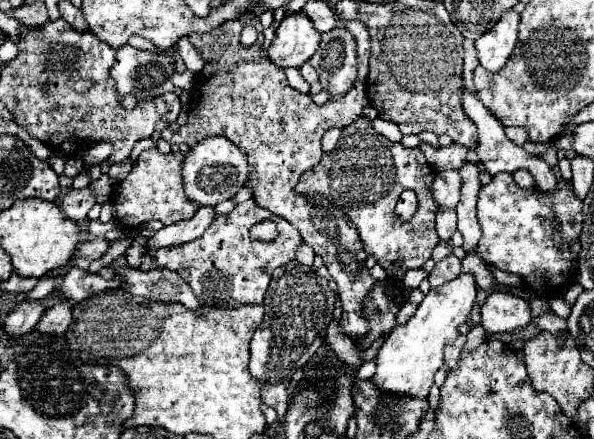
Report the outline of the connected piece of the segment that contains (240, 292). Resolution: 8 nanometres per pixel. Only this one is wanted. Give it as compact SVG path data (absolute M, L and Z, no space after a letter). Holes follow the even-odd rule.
M249 199L245 203L235 205L231 213L215 217L199 239L187 245L157 249L153 257L159 267L177 271L193 289L201 305L237 309L241 305L263 303L273 269L295 259L295 249L301 245L301 241L303 239L299 231L289 221L267 213L265 209L255 205L253 199ZM261 221L273 221L277 225L275 241L265 243L251 237L251 225L257 225Z

